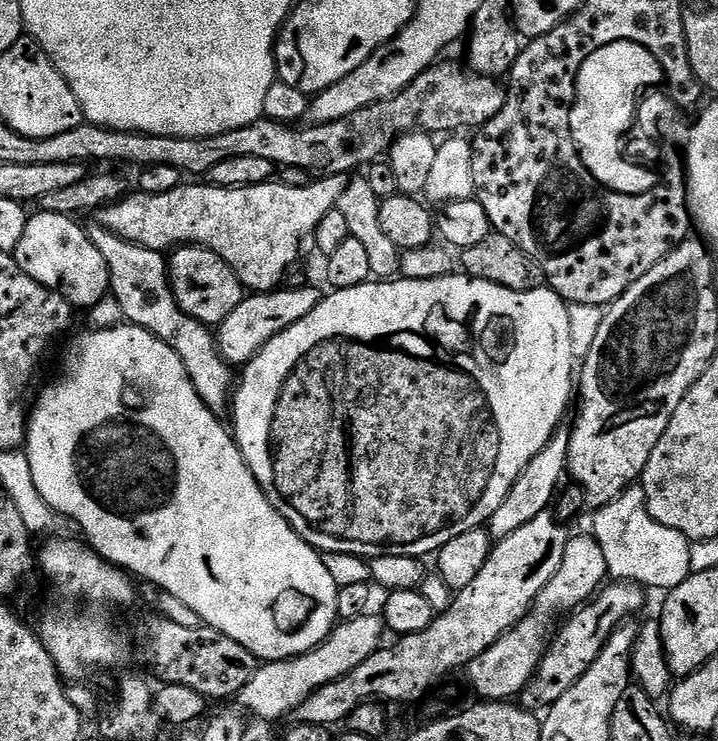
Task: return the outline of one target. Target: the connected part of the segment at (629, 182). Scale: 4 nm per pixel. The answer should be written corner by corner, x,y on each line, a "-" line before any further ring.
612,42
582,63
576,79
576,99
570,105
570,130
574,134
576,153
603,188
631,196
651,190
652,176
640,172
640,168
628,168
628,164
620,160
620,152
616,152
616,140
620,140
628,116
636,116
636,105
641,95
657,87
664,79
659,60
646,47
634,42

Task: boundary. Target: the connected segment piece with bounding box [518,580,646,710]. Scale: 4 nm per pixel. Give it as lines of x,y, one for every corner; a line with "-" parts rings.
634,581
608,582
587,604
573,611
563,621
565,624
561,626
560,633
558,628
555,635
551,637
540,669
520,692
519,706
529,710
552,708
554,702
558,702
558,698
562,698
562,694
566,694
566,690
570,690
570,686
574,686
574,682
578,682
578,678
582,678
582,674
586,674
586,670
594,666
594,658
598,658
602,646
610,638
614,629
636,618
632,616
638,615
643,610
644,594
646,594
646,588

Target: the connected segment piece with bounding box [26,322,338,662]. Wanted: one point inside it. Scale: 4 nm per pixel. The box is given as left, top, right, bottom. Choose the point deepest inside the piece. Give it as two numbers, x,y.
123,444

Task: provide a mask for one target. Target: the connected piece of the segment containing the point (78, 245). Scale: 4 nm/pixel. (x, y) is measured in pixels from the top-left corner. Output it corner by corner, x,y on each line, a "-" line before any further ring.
43,210
37,213
37,216
29,215
26,230
22,230
22,242
18,242
14,253
18,266
22,266
34,282
62,293
77,309
93,308
110,288
106,258
98,254
98,246
94,246
87,231
80,229
73,217

